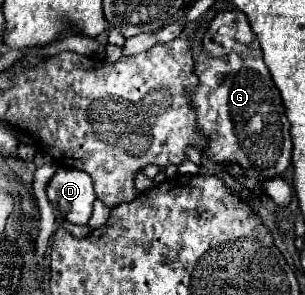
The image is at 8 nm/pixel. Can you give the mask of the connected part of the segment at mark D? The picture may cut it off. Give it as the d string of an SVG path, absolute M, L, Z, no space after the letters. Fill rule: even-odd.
M60 169L52 175L46 187L46 195L56 211L64 219L76 225L86 225L92 215L94 183L88 173L78 169Z

